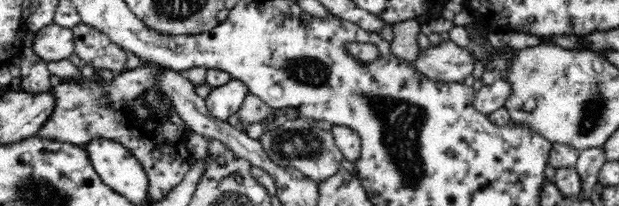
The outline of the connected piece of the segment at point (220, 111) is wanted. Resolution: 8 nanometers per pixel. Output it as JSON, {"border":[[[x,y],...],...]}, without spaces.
{"border":[[[230,79],[226,84],[213,88],[205,99],[211,114],[222,121],[237,114],[249,96],[249,89],[241,80]]]}

